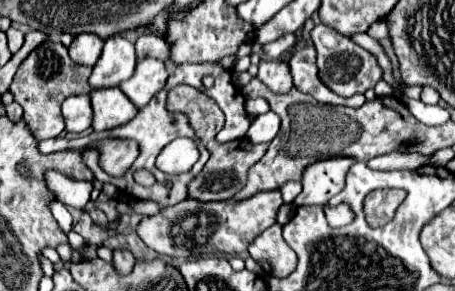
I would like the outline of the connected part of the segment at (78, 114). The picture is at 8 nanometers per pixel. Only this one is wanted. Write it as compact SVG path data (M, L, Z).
M88 94L70 96L62 104L62 116L68 132L84 132L92 126L92 104Z

